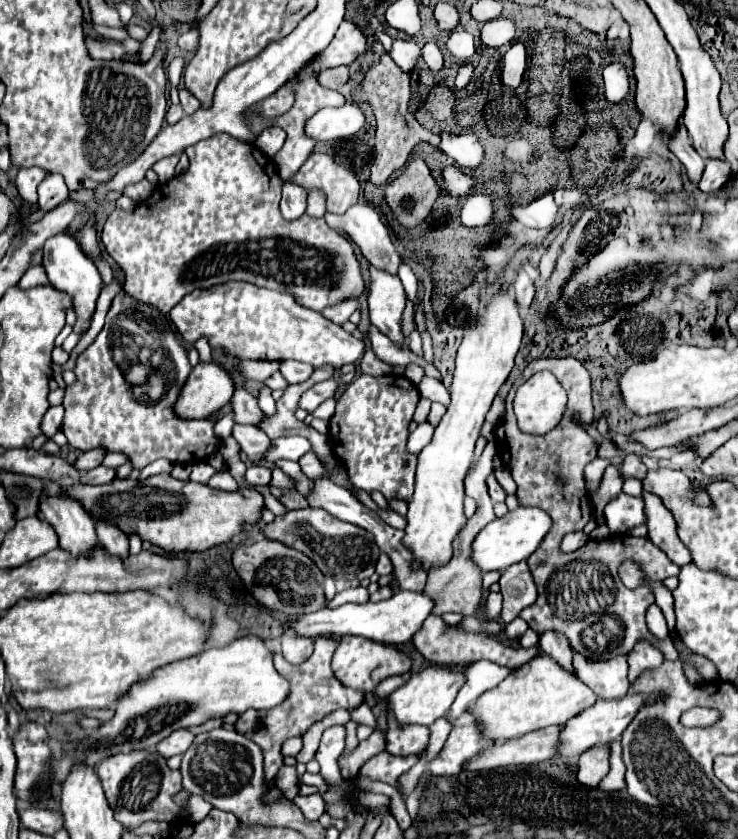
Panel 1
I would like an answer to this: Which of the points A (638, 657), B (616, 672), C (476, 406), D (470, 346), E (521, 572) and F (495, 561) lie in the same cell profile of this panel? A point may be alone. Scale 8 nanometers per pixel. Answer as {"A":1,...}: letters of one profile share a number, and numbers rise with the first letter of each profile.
{"A":1,"B":2,"C":3,"D":3,"E":4,"F":5}

